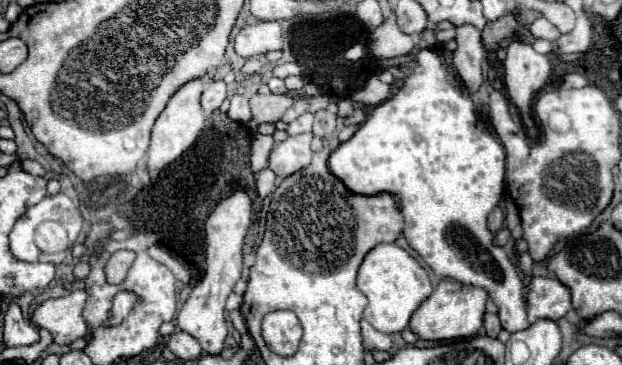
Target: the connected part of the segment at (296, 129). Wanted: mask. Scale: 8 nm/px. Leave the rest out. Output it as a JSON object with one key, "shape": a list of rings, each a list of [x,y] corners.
{"shape":[[[305,112],[301,114],[297,120],[289,122],[287,134],[301,134],[301,132],[311,132],[311,124],[313,124],[313,114]]]}

